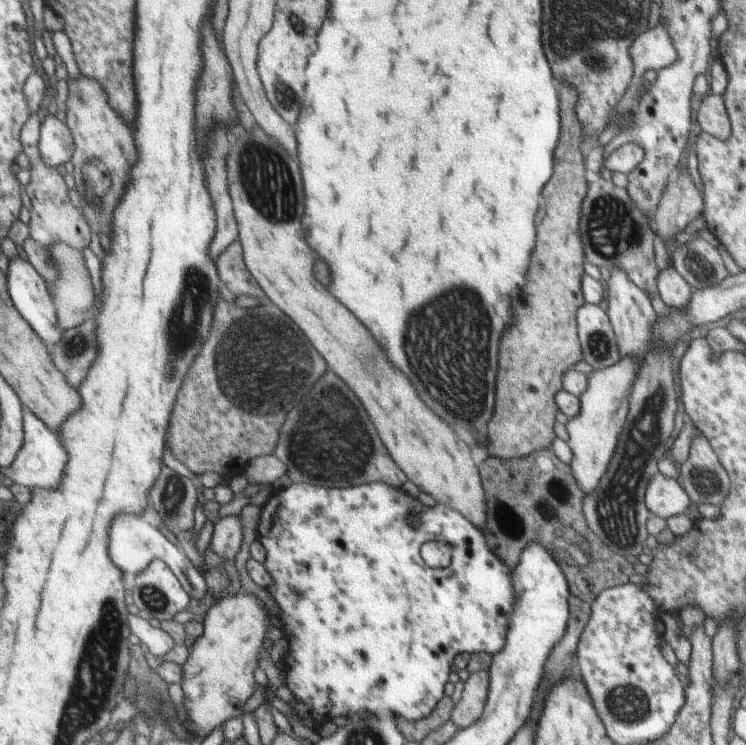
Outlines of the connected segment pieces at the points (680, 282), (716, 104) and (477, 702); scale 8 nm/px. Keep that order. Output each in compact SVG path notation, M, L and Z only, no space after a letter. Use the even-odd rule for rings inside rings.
M671 264L656 277L657 292L669 308L682 309L691 300L691 288Z
M705 94L697 110L699 128L702 134L725 140L730 135L730 122L724 102L719 95Z
M488 671L469 673L463 682L461 697L450 712L449 721L457 728L467 728L482 713L488 691Z

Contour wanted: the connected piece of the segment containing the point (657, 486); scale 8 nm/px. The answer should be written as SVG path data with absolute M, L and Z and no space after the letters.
M659 472L655 473L644 490L644 503L651 515L666 519L685 512L689 500L681 486Z

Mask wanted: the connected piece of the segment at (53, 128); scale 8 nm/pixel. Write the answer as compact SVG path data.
M45 116L40 130L40 153L46 166L63 166L72 162L76 144L65 121L54 116Z

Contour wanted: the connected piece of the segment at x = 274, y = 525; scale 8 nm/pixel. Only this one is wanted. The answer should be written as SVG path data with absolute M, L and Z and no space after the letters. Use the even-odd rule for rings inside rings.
M291 483L287 487L280 487L273 491L269 498L260 507L260 517L257 523L255 538L265 550L265 559L262 562L267 574L271 577L271 585L266 589L275 606L279 606L277 614L283 622L281 630L287 642L287 650L280 660L284 665L284 684L293 695L294 700L288 703L295 714L295 718L308 728L321 728L326 721L337 717L342 719L353 716L383 715L391 713L401 715L405 720L412 720L416 724L429 718L431 708L436 708L443 694L443 684L447 682L449 666L453 656L461 650L467 654L485 652L492 655L505 646L505 636L511 628L513 616L513 602L516 600L515 586L513 586L512 568L503 562L485 542L481 530L470 523L459 511L443 505L435 504L433 508L422 506L416 499L407 496L397 488L385 483L367 483L365 485L348 486L345 488L327 488L313 486L311 483ZM413 511L418 512L420 524L412 527L407 524L406 516ZM428 540L436 540L451 547L450 562L447 567L429 567L419 555L419 546Z

